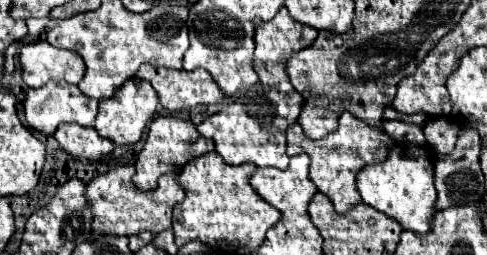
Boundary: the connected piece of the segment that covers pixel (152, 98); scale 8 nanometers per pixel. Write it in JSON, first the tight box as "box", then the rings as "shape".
{"box":[95,80,159,146],"shape":[[[127,80],[127,84],[123,84],[123,88],[113,98],[99,100],[99,114],[95,118],[95,130],[99,132],[99,136],[111,140],[117,146],[133,146],[141,140],[141,134],[147,122],[155,116],[157,104],[159,104],[159,98],[149,88],[149,84],[139,84],[139,88],[135,88],[133,80]]]}

